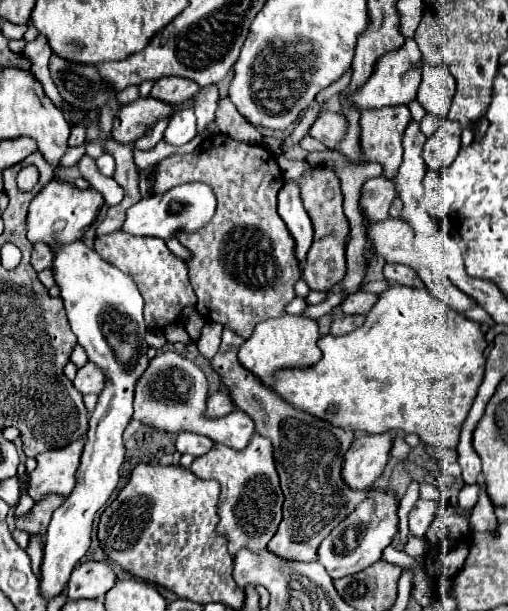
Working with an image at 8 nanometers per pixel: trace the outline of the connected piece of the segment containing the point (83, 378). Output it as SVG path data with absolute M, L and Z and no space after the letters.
M88 361L84 367L78 369L74 385L82 395L86 395L86 393L98 395L104 389L104 373L92 361Z

